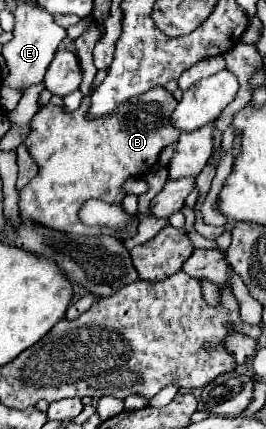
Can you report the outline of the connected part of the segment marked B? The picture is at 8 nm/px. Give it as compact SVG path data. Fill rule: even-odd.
M164 87L150 89L142 93L142 97L132 97L126 105L118 105L118 113L98 117L98 121L90 121L90 117L86 117L86 109L90 109L90 99L86 97L74 113L66 113L62 106L52 103L44 105L34 115L32 129L24 139L26 149L30 149L30 157L34 157L38 165L38 175L20 191L20 215L64 233L112 235L120 241L134 237L138 221L134 221L130 229L90 227L82 225L78 209L88 199L122 205L126 195L122 185L130 177L144 175L166 147L176 145L180 129L170 125L176 105L176 97Z

